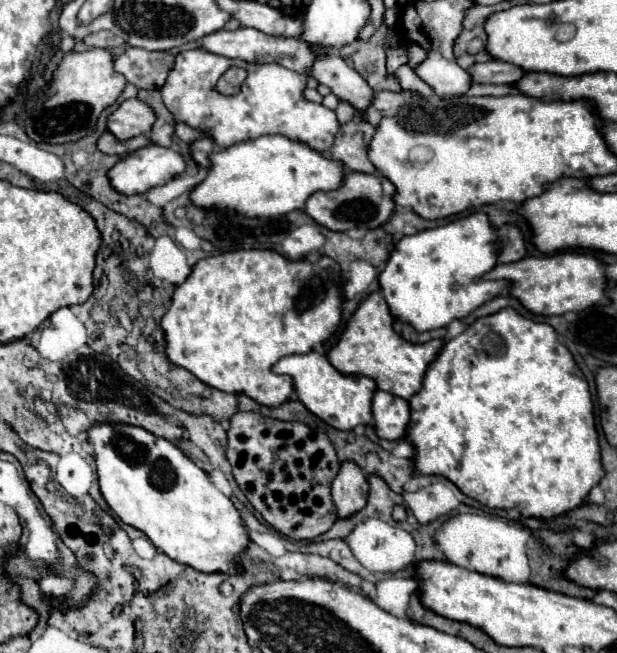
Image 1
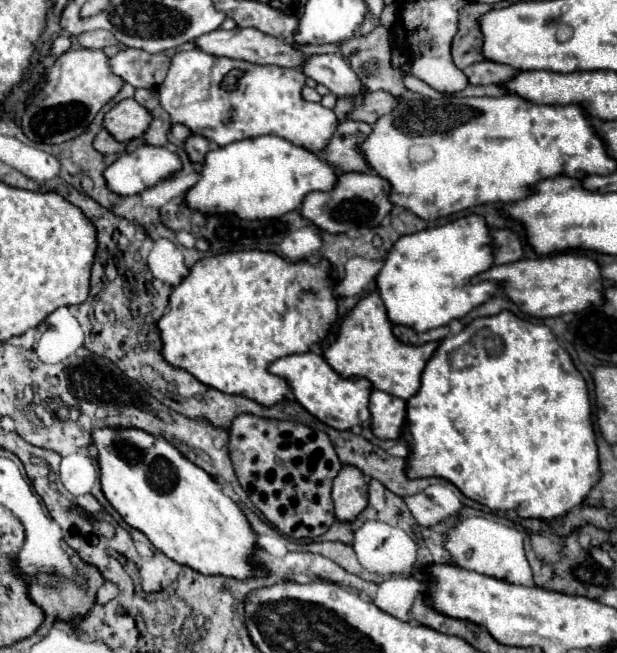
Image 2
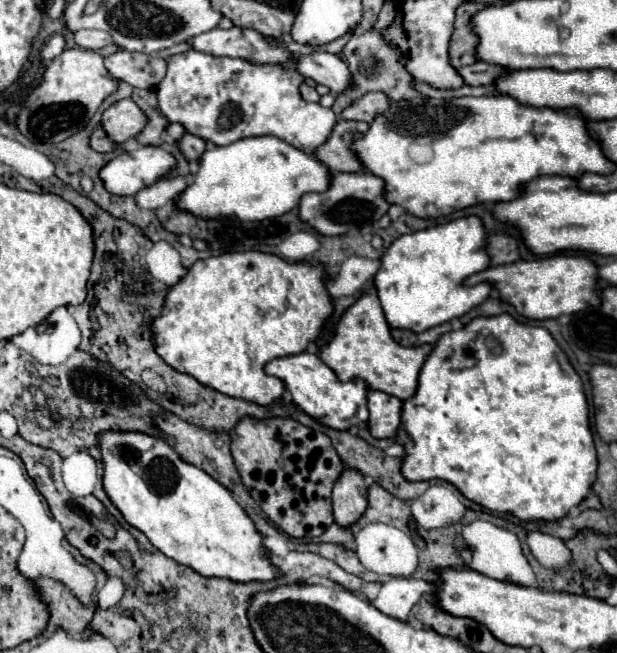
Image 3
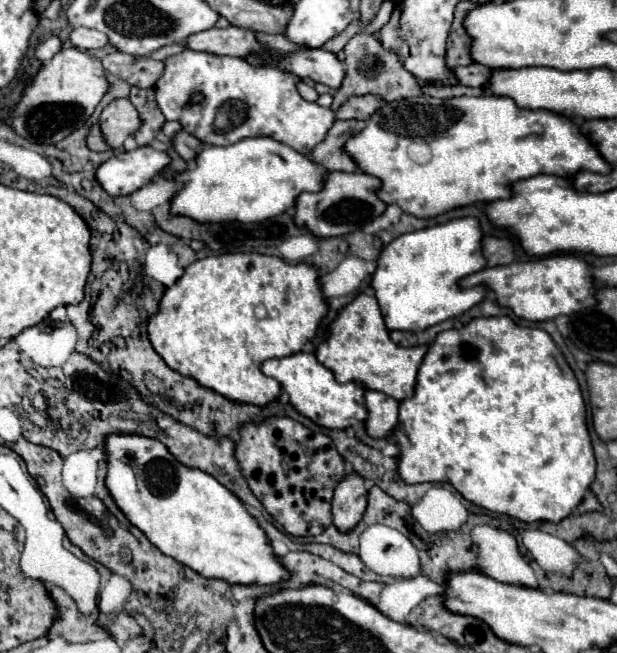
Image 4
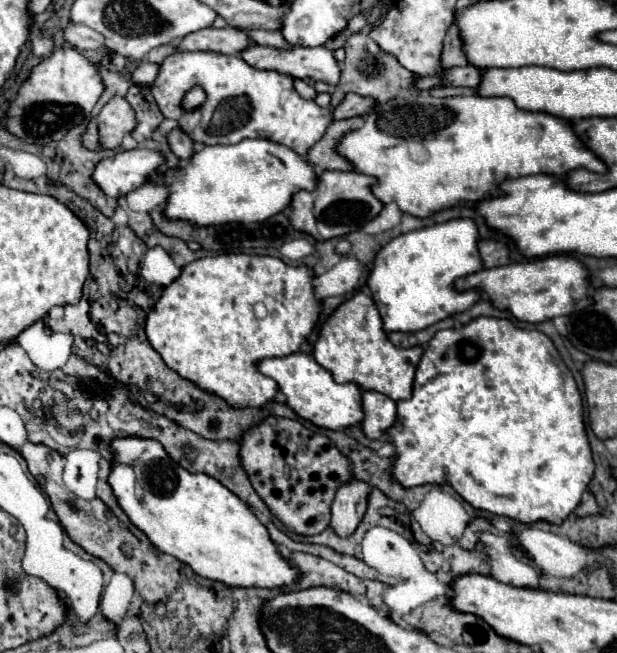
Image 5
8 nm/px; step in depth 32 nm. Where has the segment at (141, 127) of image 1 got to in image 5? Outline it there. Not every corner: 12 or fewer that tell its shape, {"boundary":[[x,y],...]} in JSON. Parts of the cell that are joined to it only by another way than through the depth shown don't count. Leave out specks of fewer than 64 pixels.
{"boundary":[[114,96],[98,116],[100,144],[118,148],[136,128],[126,98]]}

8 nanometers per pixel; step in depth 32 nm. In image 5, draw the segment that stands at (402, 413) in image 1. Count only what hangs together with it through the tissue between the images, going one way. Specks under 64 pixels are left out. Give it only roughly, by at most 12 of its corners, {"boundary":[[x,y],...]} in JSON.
{"boundary":[[362,394],[368,438],[380,438],[396,420],[396,402],[386,394]]}

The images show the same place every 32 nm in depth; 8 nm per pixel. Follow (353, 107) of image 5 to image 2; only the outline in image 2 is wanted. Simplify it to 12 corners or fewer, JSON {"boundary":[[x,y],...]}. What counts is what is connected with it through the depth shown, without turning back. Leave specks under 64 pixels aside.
{"boundary":[[370,92],[356,104],[350,120],[376,124],[390,114],[400,98]]}

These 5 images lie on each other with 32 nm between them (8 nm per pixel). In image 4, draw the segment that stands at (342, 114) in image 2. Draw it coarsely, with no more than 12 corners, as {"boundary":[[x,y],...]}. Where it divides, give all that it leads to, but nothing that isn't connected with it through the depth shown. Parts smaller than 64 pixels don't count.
{"boundary":[[374,34],[344,46],[346,80],[338,112],[352,96],[420,96],[416,78]]}

